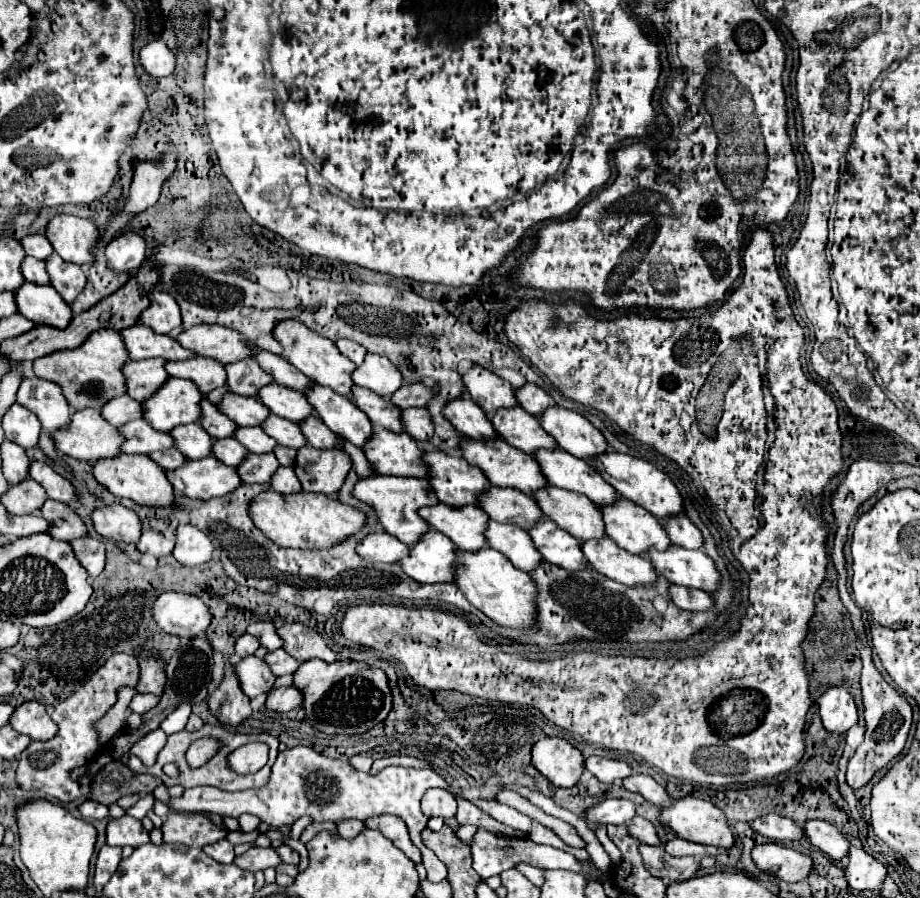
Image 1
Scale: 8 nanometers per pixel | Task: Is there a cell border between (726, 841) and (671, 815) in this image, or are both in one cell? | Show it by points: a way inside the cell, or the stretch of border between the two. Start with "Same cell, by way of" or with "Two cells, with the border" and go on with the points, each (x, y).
Same cell, by way of (726, 836)

